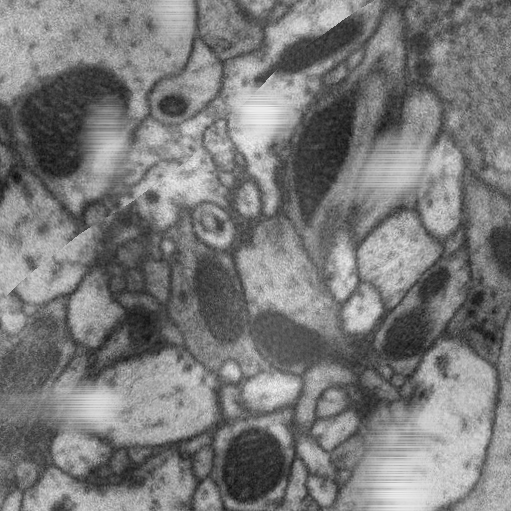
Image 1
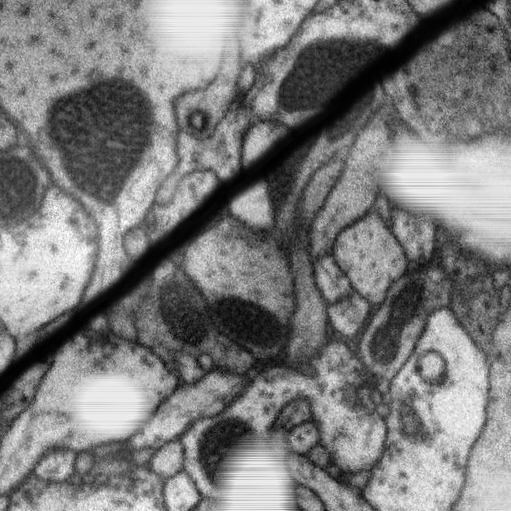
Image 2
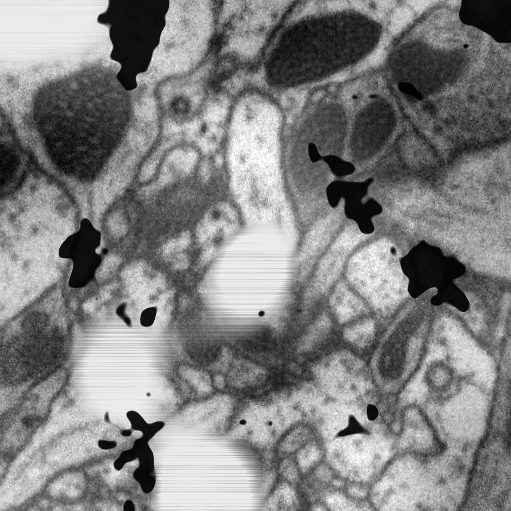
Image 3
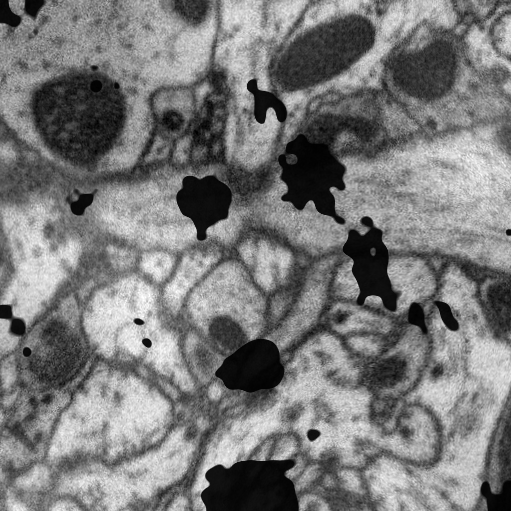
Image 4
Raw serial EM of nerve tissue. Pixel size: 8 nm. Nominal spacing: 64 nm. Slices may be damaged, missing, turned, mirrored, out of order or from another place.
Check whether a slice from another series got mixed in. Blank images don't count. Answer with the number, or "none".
none

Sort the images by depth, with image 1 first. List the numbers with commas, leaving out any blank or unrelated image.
1, 2, 3, 4

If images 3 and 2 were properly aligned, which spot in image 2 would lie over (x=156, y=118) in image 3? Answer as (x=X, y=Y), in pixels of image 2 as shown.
(x=172, y=139)

